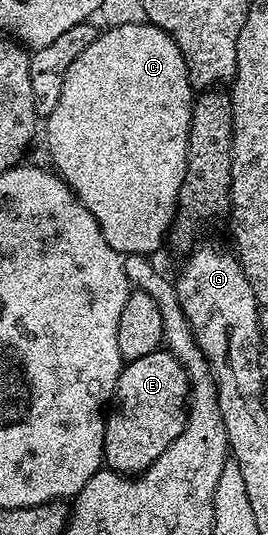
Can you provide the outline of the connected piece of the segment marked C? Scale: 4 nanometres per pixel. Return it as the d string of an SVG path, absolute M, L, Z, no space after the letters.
M145 21L141 24L121 24L96 33L93 44L73 60L69 72L65 72L65 84L61 88L61 100L57 100L57 108L45 119L47 126L47 150L51 153L50 165L54 167L60 178L71 187L76 198L83 203L97 220L109 248L118 254L154 255L154 250L168 237L175 221L175 208L179 204L181 180L185 180L185 160L187 159L187 141L189 140L189 124L191 123L191 103L193 87L189 80L189 72L185 68L185 56L181 56L181 48L161 28Z

